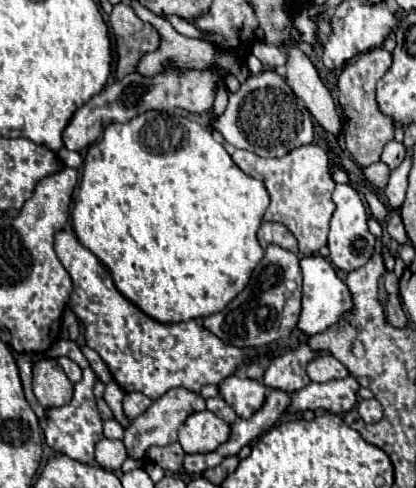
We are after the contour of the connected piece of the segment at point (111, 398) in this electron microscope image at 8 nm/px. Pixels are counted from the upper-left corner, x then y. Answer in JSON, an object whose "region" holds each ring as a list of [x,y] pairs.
{"region":[[[110,381],[110,383],[106,385],[104,399],[106,399],[106,403],[110,405],[110,409],[114,411],[114,419],[118,419],[118,421],[128,421],[128,419],[124,417],[124,413],[122,413],[122,397],[124,397],[124,391],[120,389],[120,385],[118,385],[116,381]]]}

